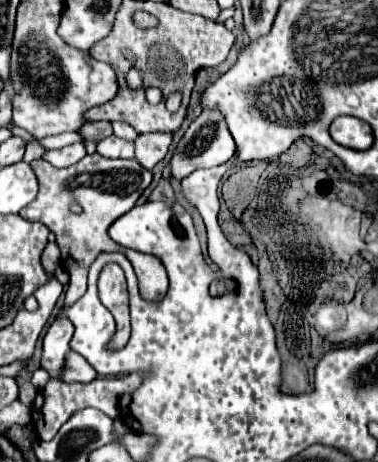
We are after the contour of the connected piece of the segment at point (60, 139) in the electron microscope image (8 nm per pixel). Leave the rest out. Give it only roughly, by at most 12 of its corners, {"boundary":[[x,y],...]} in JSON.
{"boundary":[[65,132],[40,140],[47,150],[83,142],[78,132]]}

